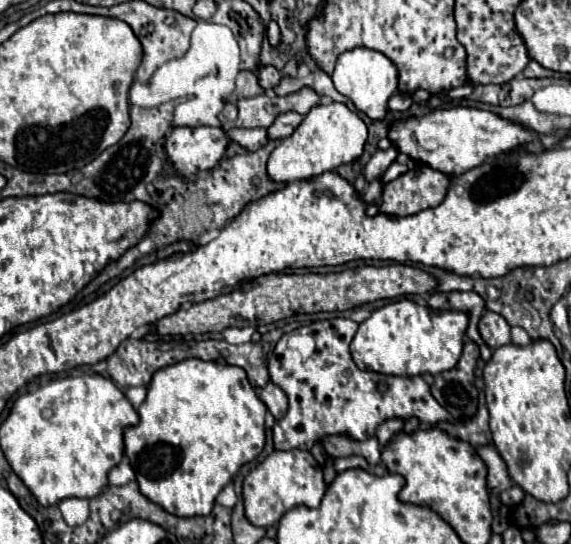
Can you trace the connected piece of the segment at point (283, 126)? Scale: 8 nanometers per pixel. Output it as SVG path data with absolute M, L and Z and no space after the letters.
M284 113L278 115L276 121L272 123L272 127L268 127L268 141L276 141L276 139L284 139L288 135L294 133L294 129L300 125L302 117L298 113Z

